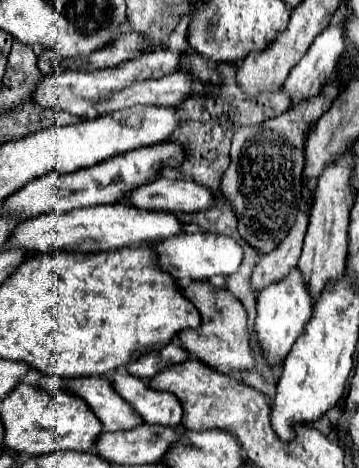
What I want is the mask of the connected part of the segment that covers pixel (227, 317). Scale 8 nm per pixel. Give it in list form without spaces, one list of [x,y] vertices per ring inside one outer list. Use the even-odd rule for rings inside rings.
[[[189,282],[187,286],[181,286],[181,294],[193,302],[199,308],[201,314],[201,326],[199,328],[185,328],[177,332],[177,338],[183,342],[183,348],[207,364],[209,368],[221,372],[221,374],[231,374],[239,370],[253,368],[253,352],[249,348],[249,334],[247,334],[247,312],[243,304],[227,290],[227,288],[217,288],[211,282]]]

